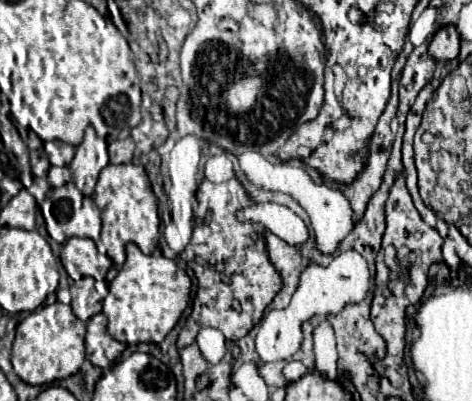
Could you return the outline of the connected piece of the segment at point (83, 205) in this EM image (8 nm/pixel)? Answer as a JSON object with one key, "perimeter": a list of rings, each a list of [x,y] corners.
{"perimeter":[[[73,181],[65,183],[47,193],[47,199],[41,203],[41,211],[45,217],[45,226],[48,235],[58,243],[64,243],[72,237],[89,238],[93,241],[99,239],[101,231],[101,209],[95,205],[91,197],[85,197]]]}

